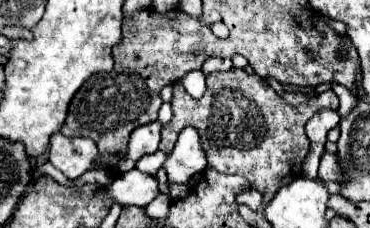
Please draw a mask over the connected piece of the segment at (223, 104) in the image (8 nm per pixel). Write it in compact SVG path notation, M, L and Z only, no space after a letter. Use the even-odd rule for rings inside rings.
M231 69L227 73L207 75L207 91L195 101L181 83L175 83L173 91L173 119L163 125L159 149L171 153L177 135L187 125L199 131L201 145L207 155L207 167L225 175L241 175L251 189L263 195L267 205L283 185L301 177L301 163L307 155L305 123L323 107L337 109L339 99L333 91L325 91L301 105L289 105L283 101L259 75L247 75L243 69Z

